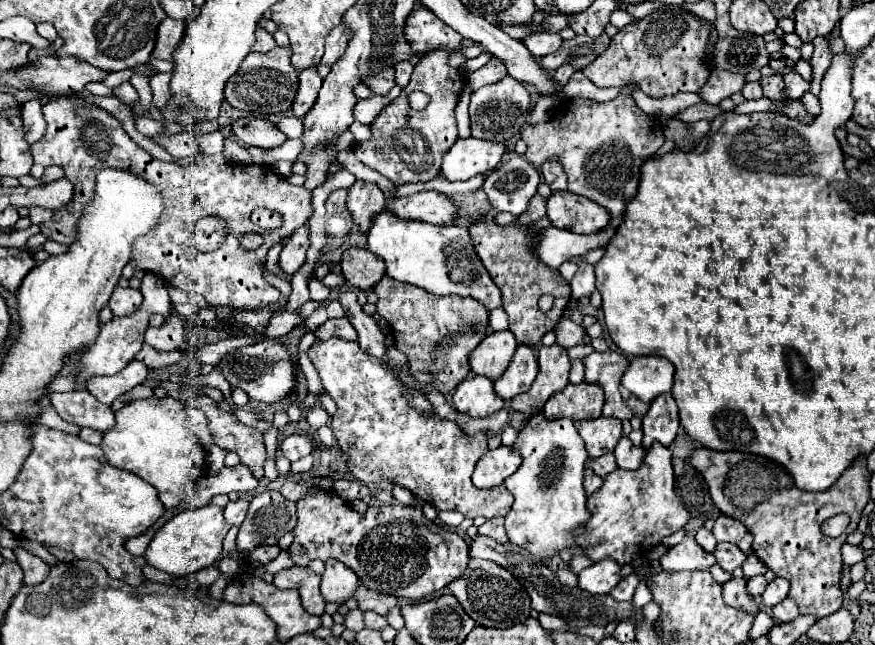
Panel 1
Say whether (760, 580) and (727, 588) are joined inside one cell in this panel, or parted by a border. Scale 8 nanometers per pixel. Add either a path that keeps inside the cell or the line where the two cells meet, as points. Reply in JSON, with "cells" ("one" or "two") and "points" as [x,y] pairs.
{"cells":"two","points":[[747,580],[748,593],[753,598],[760,599]]}

